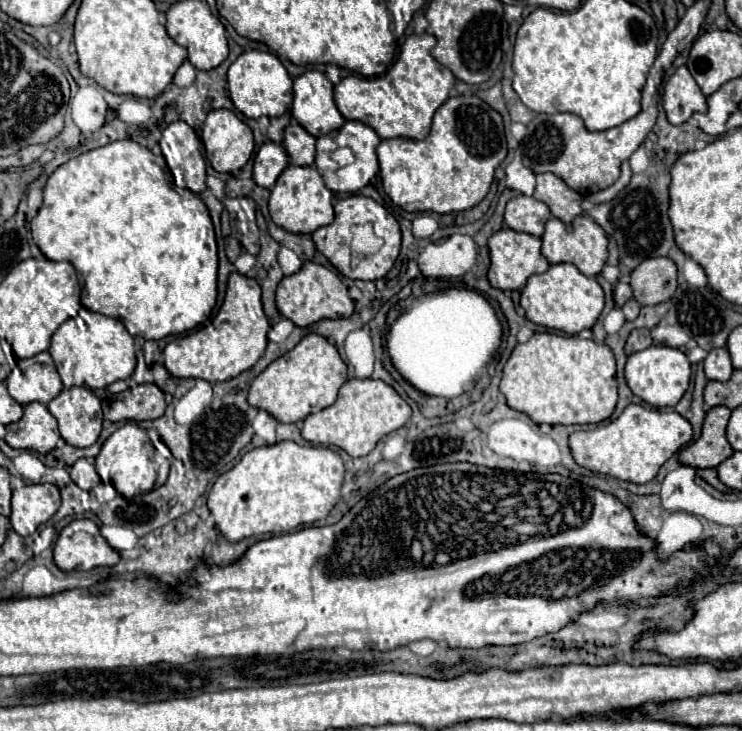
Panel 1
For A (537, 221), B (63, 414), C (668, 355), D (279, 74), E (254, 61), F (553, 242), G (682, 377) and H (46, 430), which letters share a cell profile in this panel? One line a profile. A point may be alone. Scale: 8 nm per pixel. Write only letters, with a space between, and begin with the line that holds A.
A
B
C G
D E
F
H

